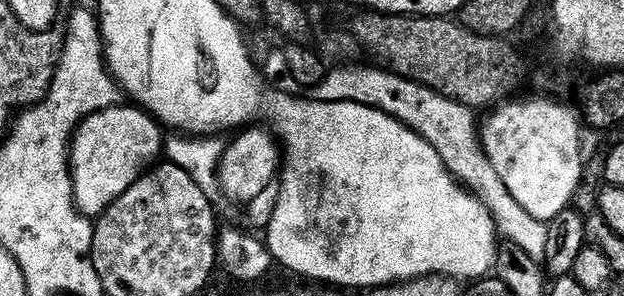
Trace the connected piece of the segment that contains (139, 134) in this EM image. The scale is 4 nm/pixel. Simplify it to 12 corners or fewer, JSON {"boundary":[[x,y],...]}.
{"boundary":[[141,107],[90,115],[74,135],[74,201],[104,214],[160,159]]}

